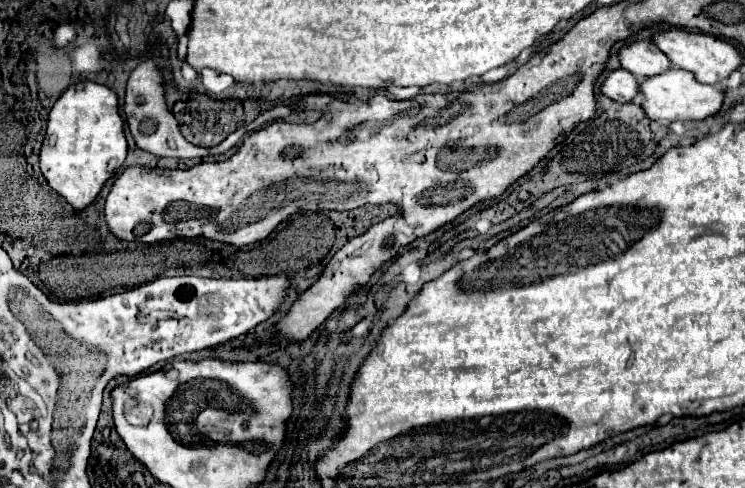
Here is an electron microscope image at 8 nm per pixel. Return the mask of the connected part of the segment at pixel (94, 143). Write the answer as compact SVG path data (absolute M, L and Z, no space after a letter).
M84 80L70 86L50 110L46 136L40 148L40 170L52 190L74 210L84 210L124 164L126 152L128 144L116 94L102 84Z

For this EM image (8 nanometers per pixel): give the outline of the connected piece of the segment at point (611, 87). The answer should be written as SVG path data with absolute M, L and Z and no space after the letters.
M622 68L612 70L600 86L600 92L614 102L630 102L638 94L636 90L638 90L638 80Z

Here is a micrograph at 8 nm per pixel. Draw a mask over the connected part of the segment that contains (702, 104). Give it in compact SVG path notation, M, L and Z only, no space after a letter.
M670 68L668 72L662 72L660 76L650 76L640 82L640 94L644 96L642 108L648 118L666 122L666 120L704 120L706 116L712 116L720 110L722 104L722 90L716 86L700 84L690 72Z

